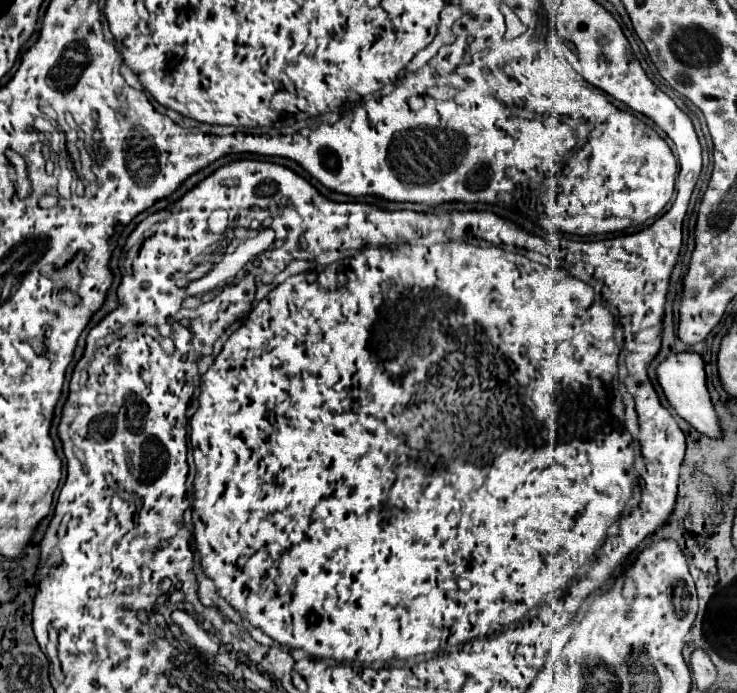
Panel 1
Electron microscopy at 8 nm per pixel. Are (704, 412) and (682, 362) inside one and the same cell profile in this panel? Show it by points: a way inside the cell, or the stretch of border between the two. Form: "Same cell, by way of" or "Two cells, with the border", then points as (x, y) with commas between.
Same cell, by way of (686, 389)

